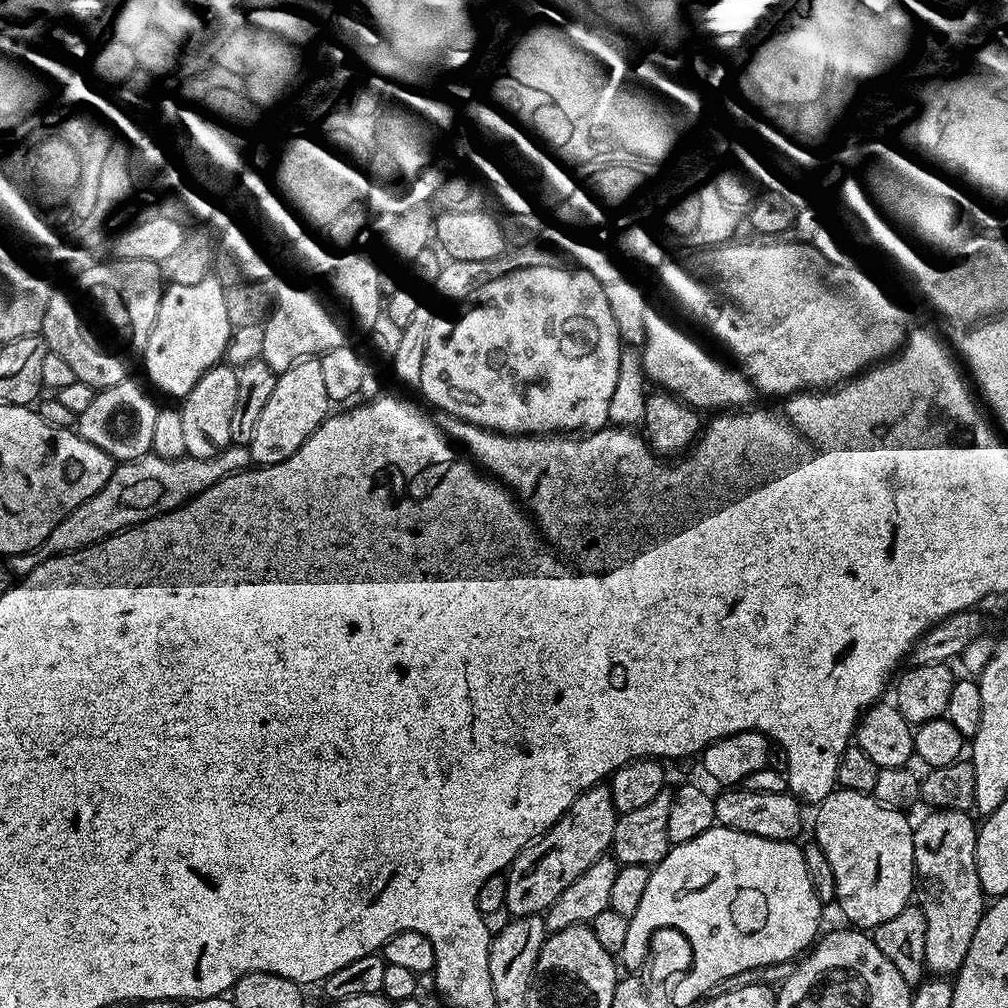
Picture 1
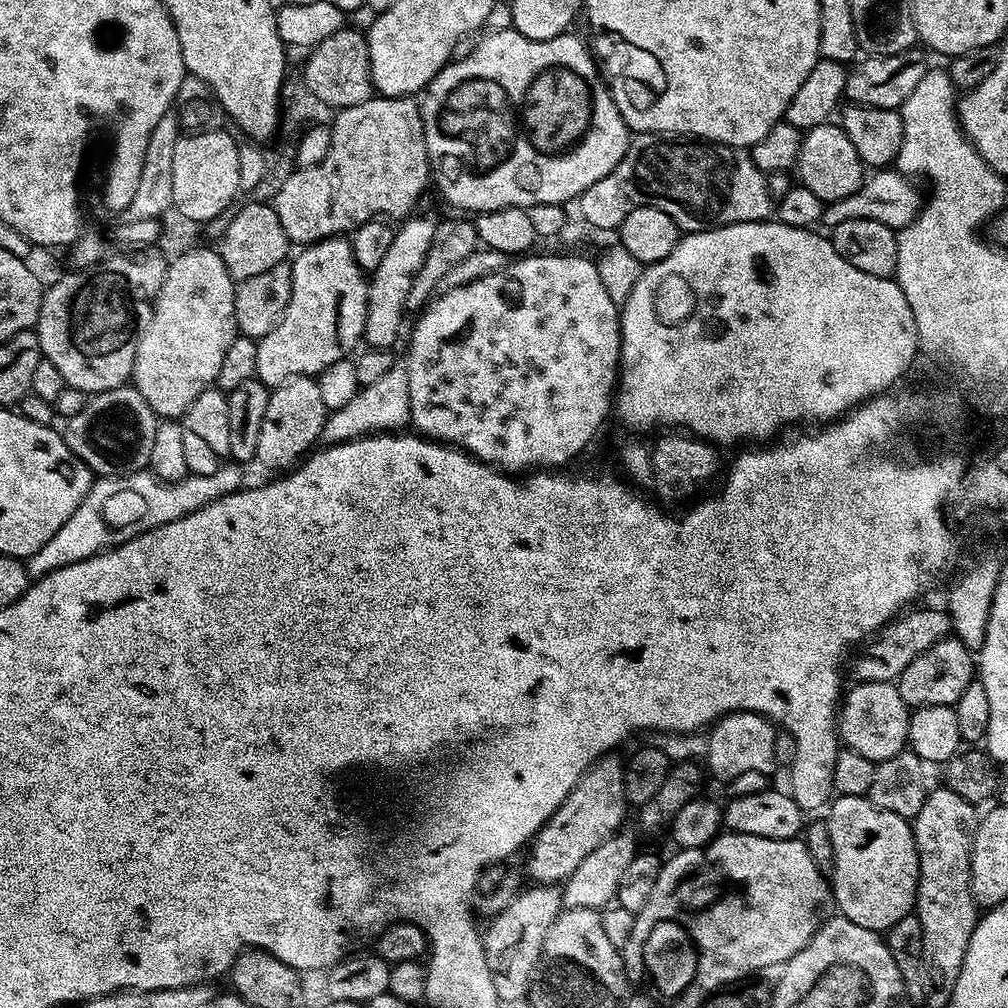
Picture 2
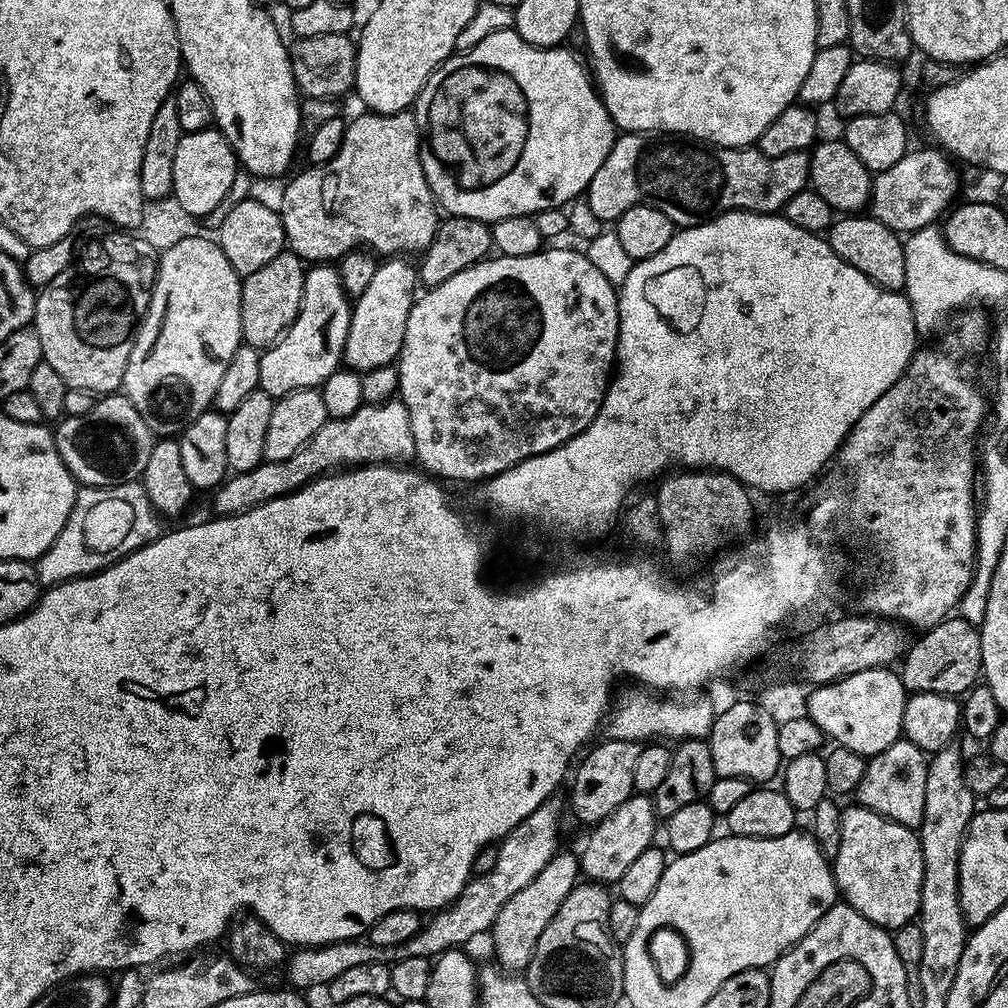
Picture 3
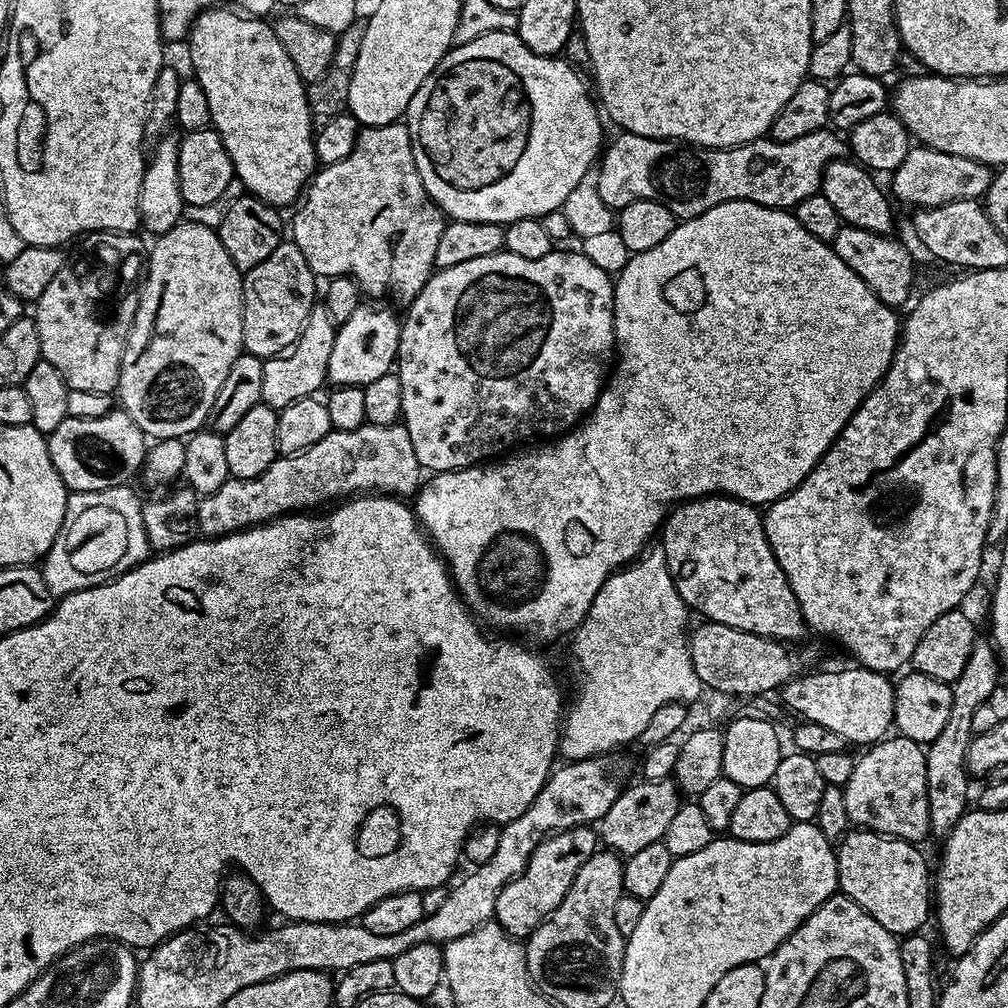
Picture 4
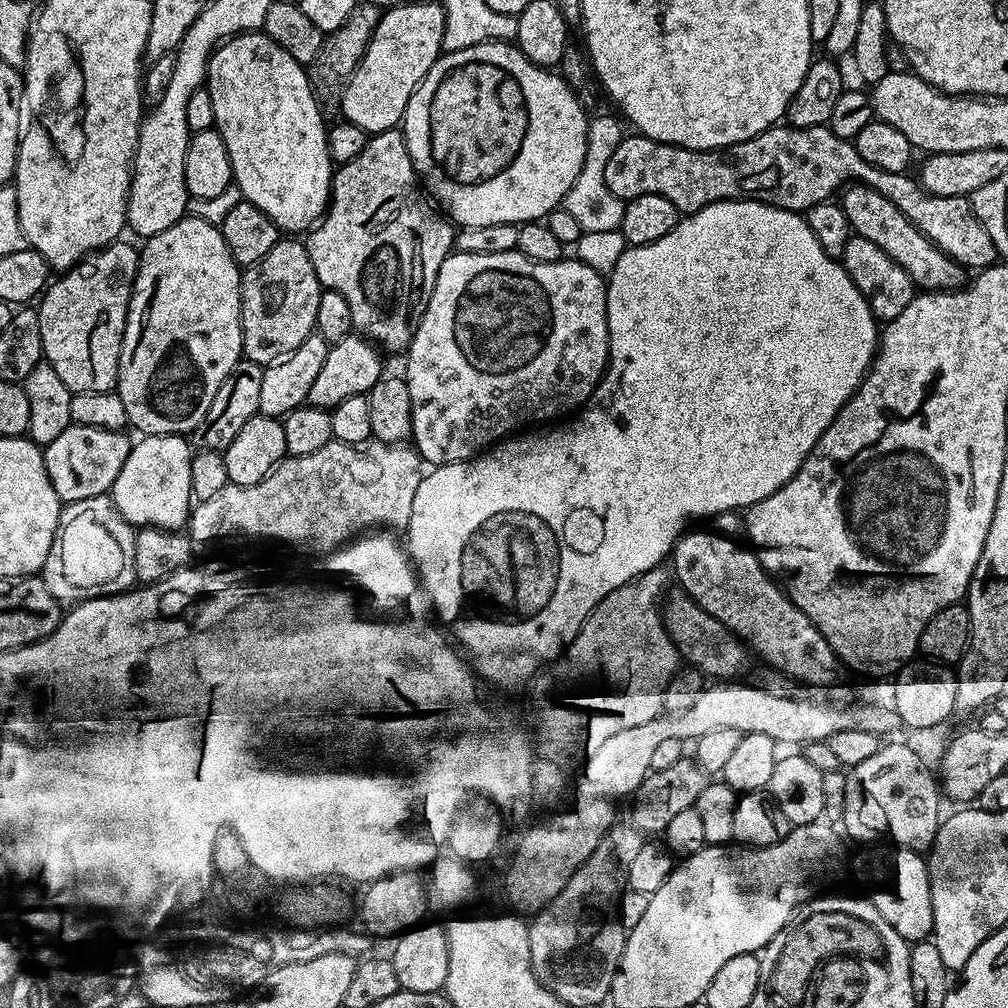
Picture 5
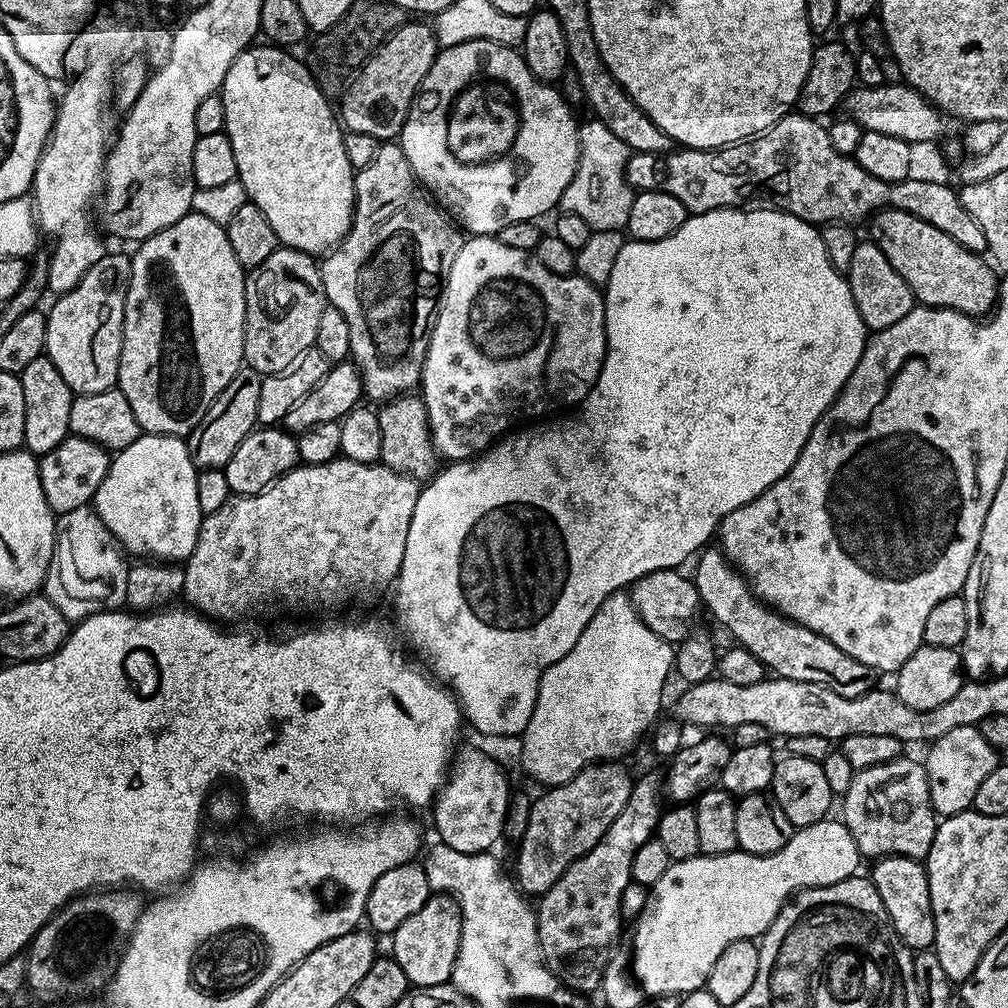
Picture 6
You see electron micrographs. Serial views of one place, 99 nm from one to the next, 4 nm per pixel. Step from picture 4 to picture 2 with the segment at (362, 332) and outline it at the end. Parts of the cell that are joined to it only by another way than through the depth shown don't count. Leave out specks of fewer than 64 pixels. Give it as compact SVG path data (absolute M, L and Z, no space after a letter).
M413 214L407 217L396 228L394 242L390 242L382 262L378 262L378 270L370 273L370 279L368 280L368 309L366 310L366 322L364 323L364 334L362 337L363 343L369 349L391 349L393 347L392 343L400 336L400 323L403 322L404 316L406 317L406 298L410 298L410 286L414 286L414 274L418 274L422 261L426 258L426 250L430 250L430 238L434 238L434 230L437 225L435 219L431 220L428 216L420 215Z

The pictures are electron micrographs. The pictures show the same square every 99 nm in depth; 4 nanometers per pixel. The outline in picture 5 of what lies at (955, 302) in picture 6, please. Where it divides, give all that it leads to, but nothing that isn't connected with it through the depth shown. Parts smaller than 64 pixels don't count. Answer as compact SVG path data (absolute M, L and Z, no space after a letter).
M851 183L843 189L838 203L846 210L846 218L850 218L850 226L855 235L870 238L874 246L886 250L906 274L910 274L913 285L924 290L955 290L961 287L962 269L960 265L943 252L935 248L911 222L904 217L902 210L890 202L878 190L867 188L865 184Z

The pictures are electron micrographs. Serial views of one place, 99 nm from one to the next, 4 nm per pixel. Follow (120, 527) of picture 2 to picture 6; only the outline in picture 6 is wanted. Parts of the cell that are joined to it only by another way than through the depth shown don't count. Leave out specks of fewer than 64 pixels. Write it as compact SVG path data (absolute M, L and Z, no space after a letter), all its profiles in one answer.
M91 507L59 513L56 521L56 545L48 567L48 577L42 585L43 595L47 596L50 602L54 602L54 606L58 606L58 610L62 610L62 614L70 622L82 621L95 612L119 609L126 598L126 578L129 570L124 559L126 556L120 545Z

